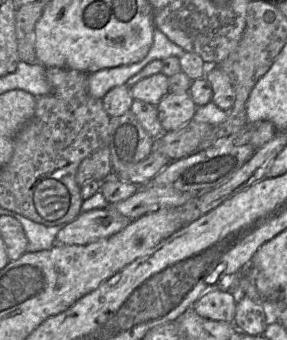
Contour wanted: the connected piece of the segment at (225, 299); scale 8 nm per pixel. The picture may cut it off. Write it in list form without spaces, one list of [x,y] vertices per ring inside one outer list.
[[[214,289],[206,292],[191,306],[201,317],[233,323],[239,294]]]

